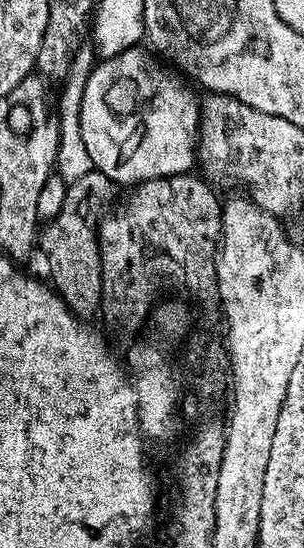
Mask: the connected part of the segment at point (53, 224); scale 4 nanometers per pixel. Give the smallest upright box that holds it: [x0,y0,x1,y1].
[38,168,117,319]

